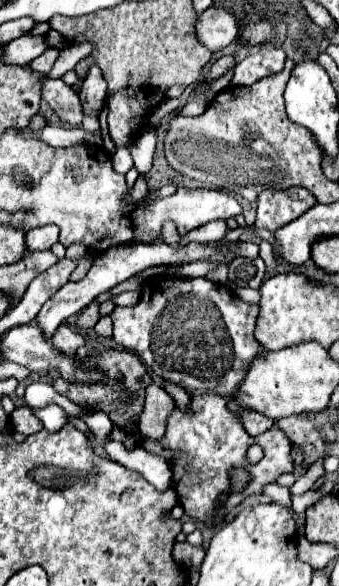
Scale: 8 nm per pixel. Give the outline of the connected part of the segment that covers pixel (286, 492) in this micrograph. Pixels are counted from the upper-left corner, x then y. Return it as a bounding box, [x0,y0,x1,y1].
[258,483,292,508]

